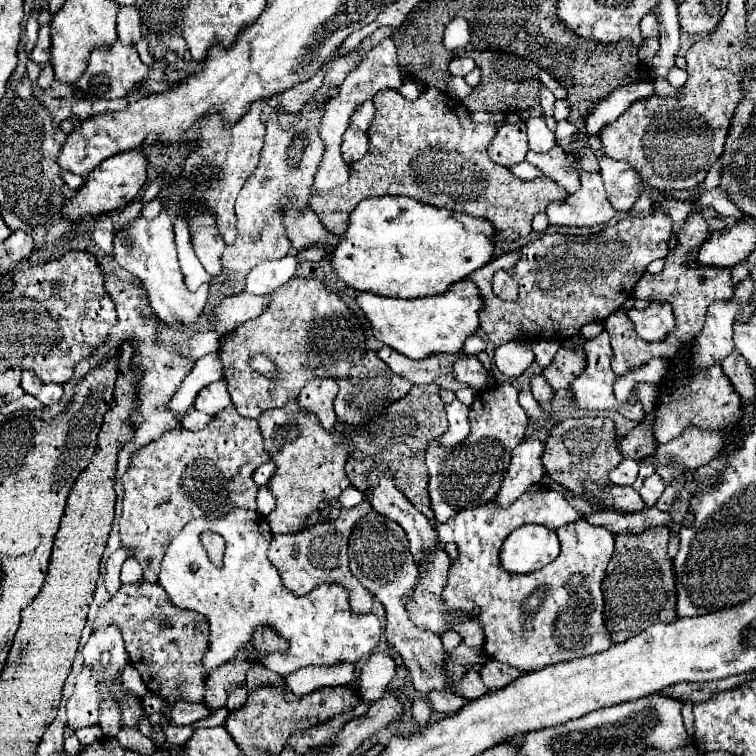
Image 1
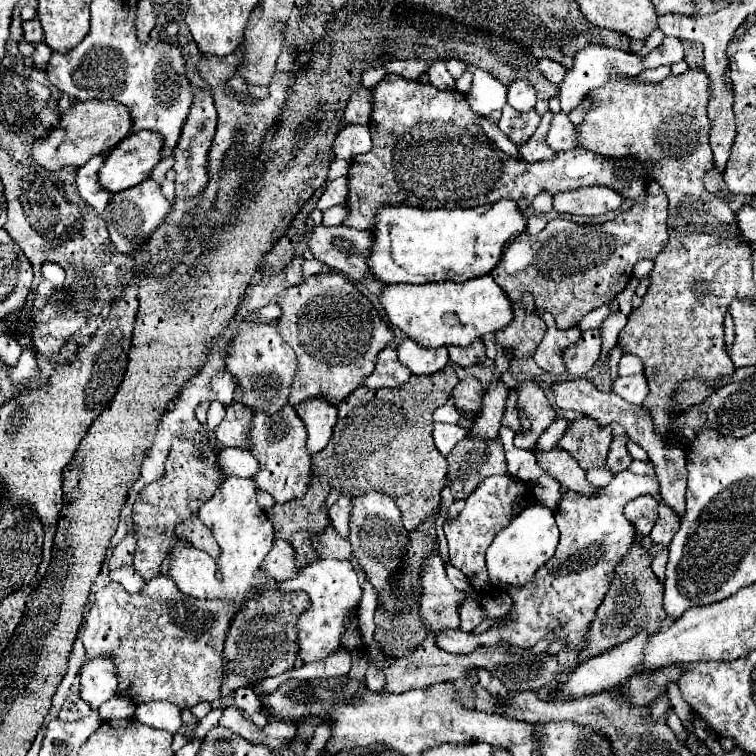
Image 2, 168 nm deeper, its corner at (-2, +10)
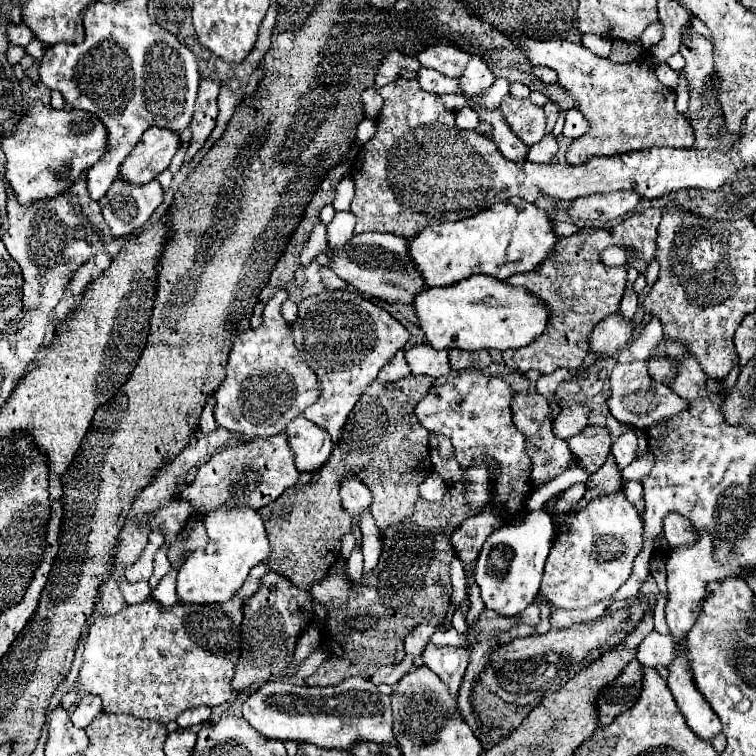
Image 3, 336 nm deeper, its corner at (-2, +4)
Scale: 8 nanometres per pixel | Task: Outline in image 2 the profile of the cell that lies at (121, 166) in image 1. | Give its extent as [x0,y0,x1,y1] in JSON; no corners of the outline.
[99,130,163,192]

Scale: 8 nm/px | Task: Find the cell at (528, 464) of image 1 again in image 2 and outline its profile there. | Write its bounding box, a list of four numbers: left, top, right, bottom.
[535,418,571,452]

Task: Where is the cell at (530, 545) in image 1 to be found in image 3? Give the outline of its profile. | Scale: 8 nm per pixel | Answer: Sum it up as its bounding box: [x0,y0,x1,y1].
[475,510,553,616]

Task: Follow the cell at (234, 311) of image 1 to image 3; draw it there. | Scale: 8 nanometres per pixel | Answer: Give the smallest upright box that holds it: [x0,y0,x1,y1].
[321,266,345,290]

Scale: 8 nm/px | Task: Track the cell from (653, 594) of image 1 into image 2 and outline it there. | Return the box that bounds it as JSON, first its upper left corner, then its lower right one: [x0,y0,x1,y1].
[577,542,665,660]

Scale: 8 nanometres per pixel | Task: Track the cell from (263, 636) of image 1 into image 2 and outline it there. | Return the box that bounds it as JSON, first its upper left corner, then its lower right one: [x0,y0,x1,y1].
[221,588,311,696]

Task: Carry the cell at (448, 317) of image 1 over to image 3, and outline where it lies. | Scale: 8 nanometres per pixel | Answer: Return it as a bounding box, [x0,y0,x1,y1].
[413,276,547,350]

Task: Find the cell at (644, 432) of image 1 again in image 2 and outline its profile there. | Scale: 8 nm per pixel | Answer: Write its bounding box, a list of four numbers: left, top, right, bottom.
[605,436,631,474]

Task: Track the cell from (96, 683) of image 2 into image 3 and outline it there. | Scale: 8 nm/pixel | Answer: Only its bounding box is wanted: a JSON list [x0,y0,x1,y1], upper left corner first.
[71,694,103,728]

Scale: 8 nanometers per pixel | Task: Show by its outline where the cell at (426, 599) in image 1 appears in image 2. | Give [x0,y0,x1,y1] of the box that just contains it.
[459,600,483,632]

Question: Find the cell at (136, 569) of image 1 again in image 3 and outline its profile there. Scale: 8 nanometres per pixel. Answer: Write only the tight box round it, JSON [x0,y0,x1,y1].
[117,578,151,604]

